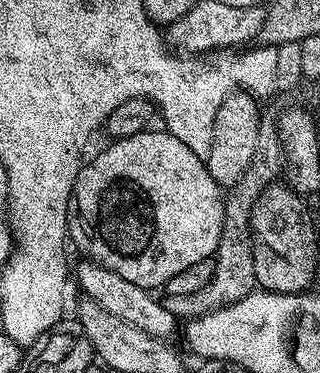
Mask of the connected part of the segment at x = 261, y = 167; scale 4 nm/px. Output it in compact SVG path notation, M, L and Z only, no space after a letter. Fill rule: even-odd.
M263 120L260 127L260 135L256 143L256 155L252 155L252 163L248 163L248 171L233 186L234 193L225 198L226 222L222 225L222 244L214 261L214 274L208 283L208 287L189 293L188 295L172 295L166 293L161 298L164 307L172 311L176 319L193 319L202 317L205 313L211 313L217 309L228 307L247 295L255 292L258 280L254 274L254 242L250 228L250 212L258 201L263 189L275 184L279 180L278 172L284 169L282 144L278 139L278 131L273 120Z

